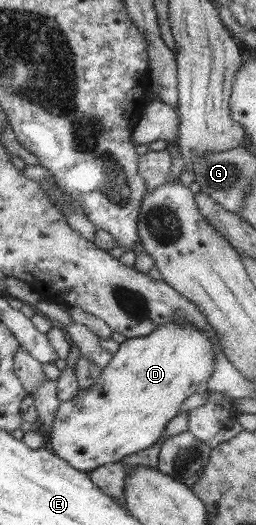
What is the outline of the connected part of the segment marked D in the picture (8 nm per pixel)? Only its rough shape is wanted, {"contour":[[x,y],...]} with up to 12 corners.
{"contour":[[179,321],[126,338],[46,438],[89,474],[153,446],[215,348]]}

